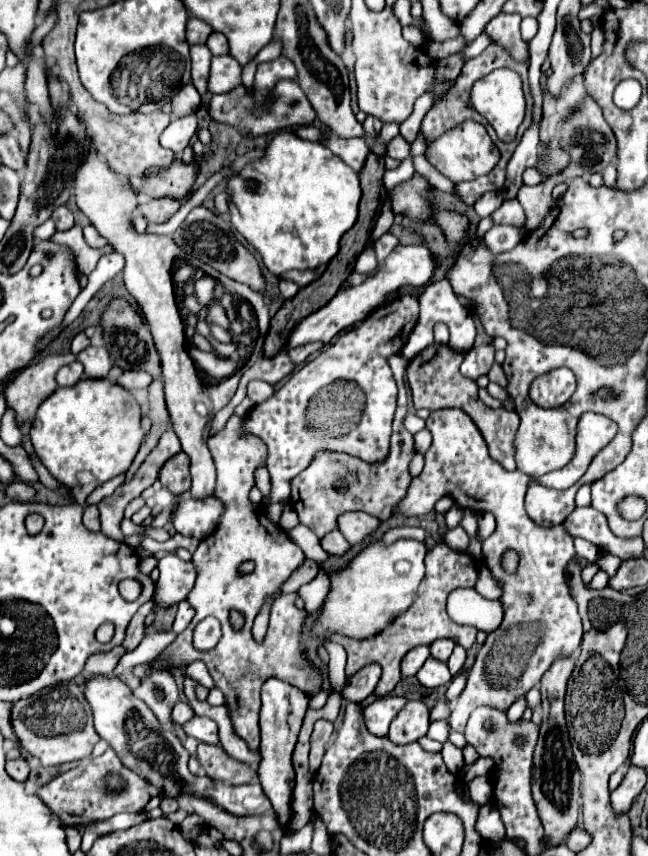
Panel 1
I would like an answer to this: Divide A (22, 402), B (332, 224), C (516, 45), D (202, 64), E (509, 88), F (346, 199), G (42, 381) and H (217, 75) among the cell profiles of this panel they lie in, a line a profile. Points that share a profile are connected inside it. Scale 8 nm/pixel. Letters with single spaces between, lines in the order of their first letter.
A G
B F
C
D
E
H

